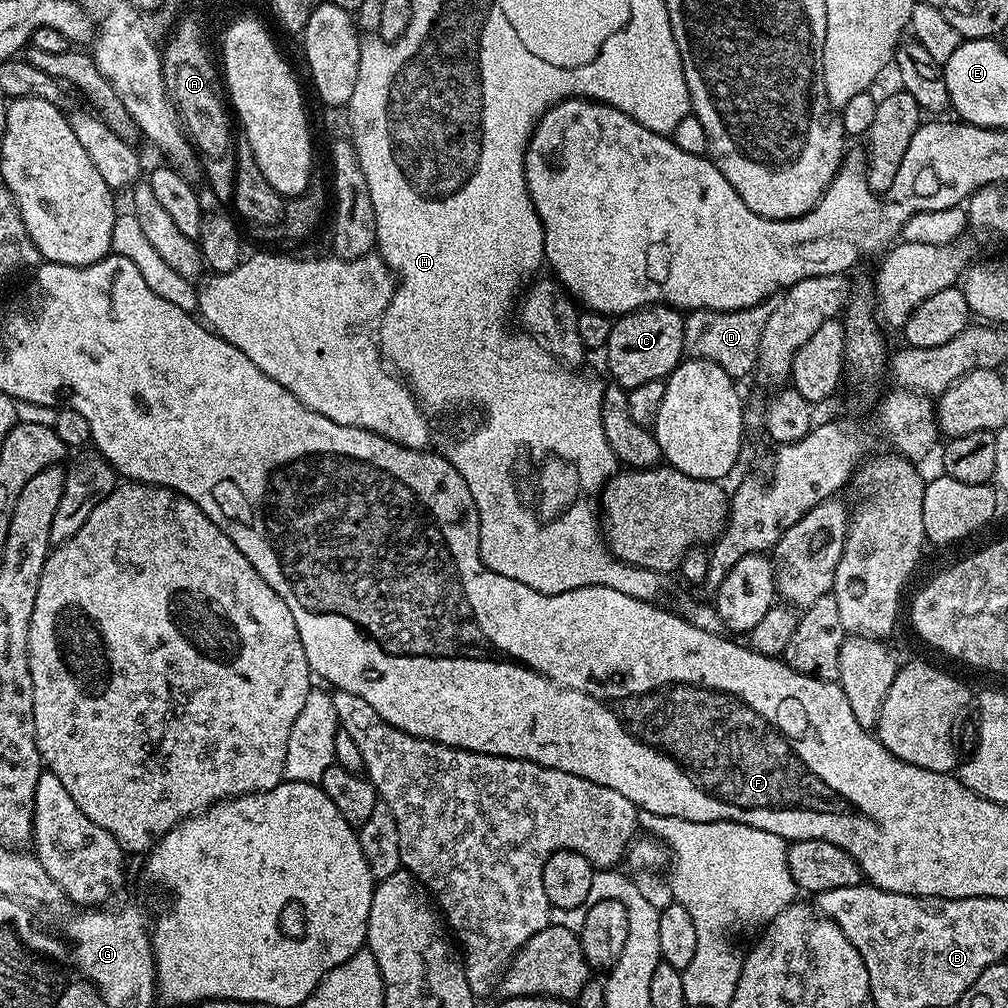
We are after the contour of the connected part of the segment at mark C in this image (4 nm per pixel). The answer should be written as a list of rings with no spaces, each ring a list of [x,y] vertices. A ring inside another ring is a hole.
[[[654,304],[647,308],[638,308],[635,312],[625,312],[612,325],[606,355],[608,355],[608,372],[612,375],[609,377],[615,383],[621,384],[623,388],[642,386],[642,382],[664,380],[686,356],[684,350],[684,316],[681,309],[669,308],[667,304]]]

